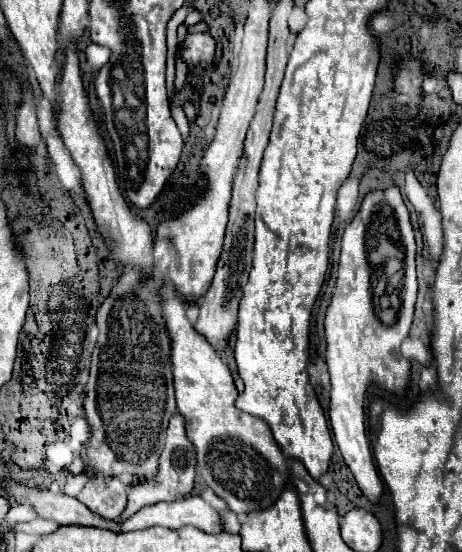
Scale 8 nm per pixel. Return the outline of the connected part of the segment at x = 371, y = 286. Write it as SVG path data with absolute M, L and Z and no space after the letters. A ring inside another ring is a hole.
M388 184L384 188L370 190L352 222L346 224L344 236L342 236L342 252L338 262L338 280L336 280L336 296L330 300L324 328L326 328L326 364L330 370L330 426L334 440L352 470L358 486L368 496L368 500L378 502L382 494L382 480L378 476L378 470L372 460L370 442L366 436L366 424L364 424L364 398L366 390L372 386L380 386L388 392L402 394L410 382L410 362L402 358L400 344L408 336L412 314L414 314L414 302L416 302L416 242L414 242L414 228L410 222L410 212L404 206L400 188L396 184ZM342 288L348 288L344 294Z

